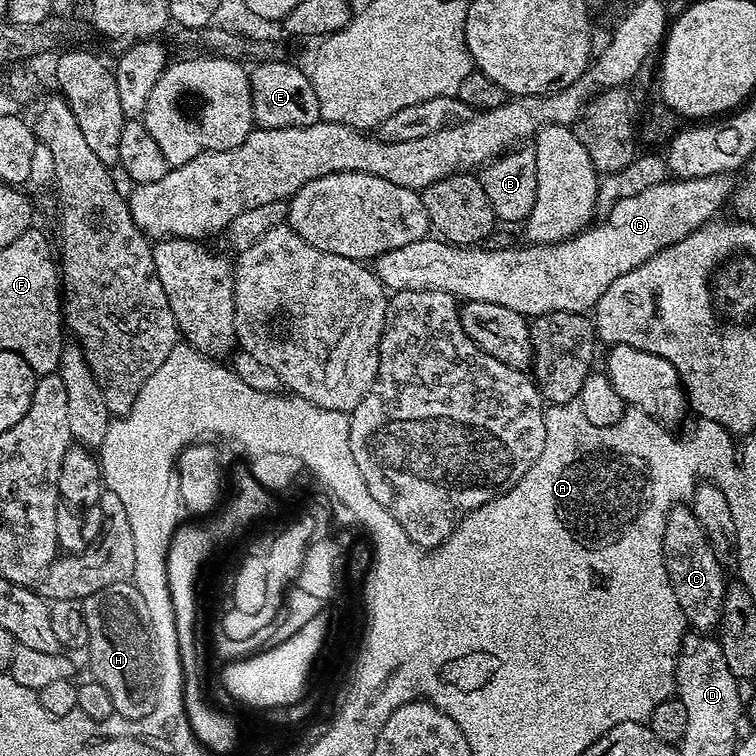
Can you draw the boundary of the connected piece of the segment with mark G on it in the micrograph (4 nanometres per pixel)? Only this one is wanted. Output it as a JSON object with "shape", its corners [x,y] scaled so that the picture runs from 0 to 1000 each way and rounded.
{"shape":[[[964,229],[939,230],[934,235],[918,235],[917,238],[901,238],[898,235],[880,237],[877,243],[866,243],[854,251],[849,251],[849,257],[839,257],[833,261],[825,261],[819,265],[813,272],[798,287],[799,291],[794,298],[779,299],[770,307],[762,308],[761,312],[742,317],[739,320],[704,320],[700,328],[669,328],[675,325],[656,325],[661,328],[640,328],[646,325],[615,325],[611,323],[595,323],[591,317],[581,315],[562,315],[553,320],[541,320],[537,325],[526,325],[519,328],[515,333],[507,333],[504,339],[499,339],[495,345],[495,358],[497,366],[503,369],[504,376],[515,388],[525,386],[552,386],[553,384],[585,384],[594,386],[597,392],[607,394],[610,398],[631,397],[632,399],[653,399],[657,405],[669,405],[669,410],[685,410],[685,415],[700,421],[716,418],[717,415],[728,415],[729,413],[770,413],[776,414],[778,407],[787,409],[792,403],[796,389],[810,377],[815,369],[823,362],[828,362],[833,357],[839,357],[844,352],[849,352],[861,339],[869,339],[877,328],[885,328],[888,323],[897,321],[902,315],[907,315],[921,302],[927,302],[931,296],[938,295],[943,290],[942,286],[958,269],[964,269],[966,261],[971,254],[971,238]]]}

